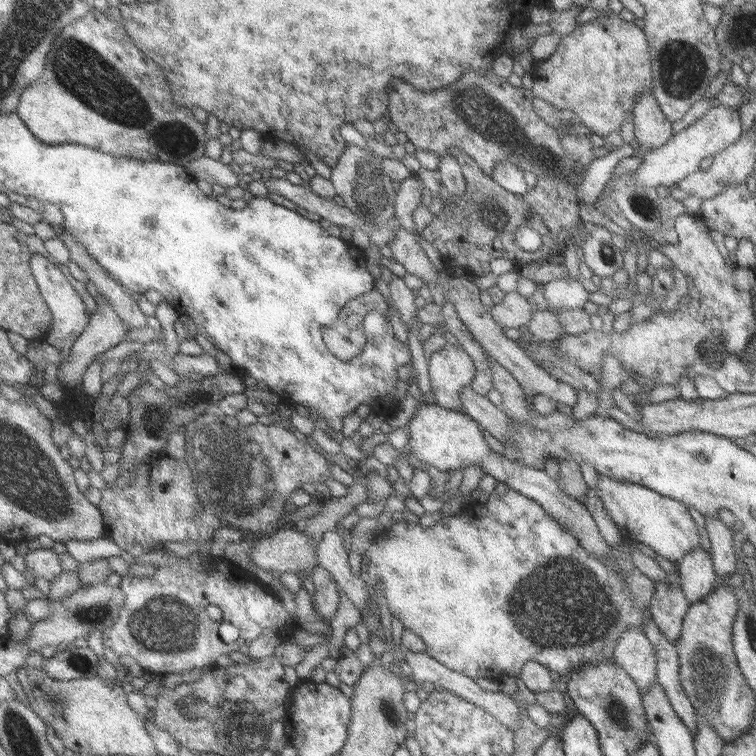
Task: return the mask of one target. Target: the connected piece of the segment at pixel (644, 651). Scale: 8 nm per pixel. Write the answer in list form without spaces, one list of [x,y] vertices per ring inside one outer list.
[[[631,626],[618,637],[612,651],[611,662],[642,691],[655,682],[655,654],[639,626]]]

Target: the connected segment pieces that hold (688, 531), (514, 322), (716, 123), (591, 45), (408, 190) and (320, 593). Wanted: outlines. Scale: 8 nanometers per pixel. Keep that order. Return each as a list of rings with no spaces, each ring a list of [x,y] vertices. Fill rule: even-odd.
[[[597,474],[597,486],[593,490],[615,527],[621,532],[629,533],[634,543],[649,547],[657,556],[678,564],[685,554],[699,548],[698,528],[686,507],[676,500],[663,497],[654,490],[633,482],[619,482],[601,474]]]
[[[517,291],[504,293],[500,304],[489,308],[491,318],[502,328],[523,328],[533,312],[528,300]]]
[[[740,105],[733,108],[711,106],[696,122],[675,132],[673,136],[658,148],[649,149],[640,155],[641,164],[630,174],[633,184],[637,186],[674,186],[687,174],[698,170],[698,164],[703,158],[713,157],[727,145],[739,139],[741,122],[739,121]]]
[[[617,15],[598,17],[588,23],[577,24],[569,35],[560,37],[555,51],[547,59],[534,61],[529,74],[533,86],[530,92],[534,98],[565,113],[566,119],[583,124],[597,136],[619,132],[626,115],[631,113],[636,99],[642,91],[650,91],[652,75],[648,45],[641,28],[625,22]]]
[[[407,177],[400,182],[399,189],[395,192],[394,219],[403,230],[409,230],[409,232],[415,230],[411,216],[415,208],[421,204],[423,186],[416,178]]]
[[[318,565],[313,569],[311,574],[315,585],[313,595],[315,610],[317,610],[319,617],[323,621],[329,623],[337,614],[339,600],[341,600],[338,583],[323,566]]]

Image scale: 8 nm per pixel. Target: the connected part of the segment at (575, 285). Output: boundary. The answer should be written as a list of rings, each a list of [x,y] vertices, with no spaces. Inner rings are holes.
[[[567,276],[544,283],[542,298],[553,311],[581,310],[588,301],[587,293],[579,281]]]

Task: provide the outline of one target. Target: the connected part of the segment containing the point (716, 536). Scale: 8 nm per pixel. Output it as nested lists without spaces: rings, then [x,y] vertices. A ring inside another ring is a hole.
[[[704,517],[705,531],[709,539],[709,557],[717,579],[729,578],[736,570],[736,553],[733,550],[734,536],[730,528],[726,528],[719,519]]]

